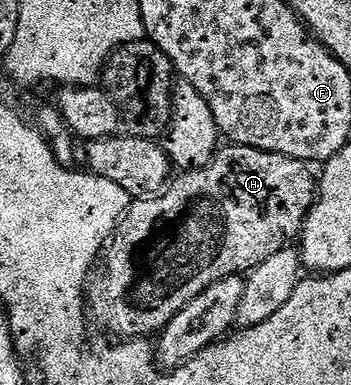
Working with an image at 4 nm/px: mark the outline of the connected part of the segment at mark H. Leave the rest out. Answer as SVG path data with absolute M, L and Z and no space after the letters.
M227 146L203 168L176 175L158 194L139 198L128 208L111 237L101 263L85 285L85 304L115 338L151 338L193 298L230 276L250 273L300 231L317 195L317 180L306 163L256 148Z

